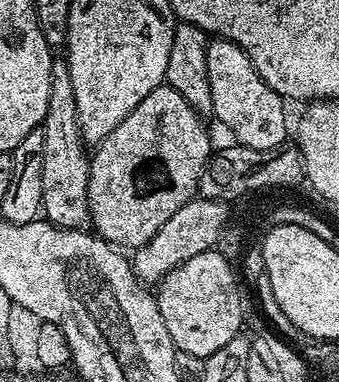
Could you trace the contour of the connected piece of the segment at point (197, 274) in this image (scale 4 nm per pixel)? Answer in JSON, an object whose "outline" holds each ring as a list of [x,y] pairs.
{"outline":[[[214,248],[212,250],[204,250],[199,256],[191,256],[191,260],[187,260],[183,264],[179,264],[166,278],[161,279],[155,290],[159,316],[163,316],[163,324],[167,324],[167,332],[171,332],[171,340],[178,351],[189,353],[191,356],[195,356],[196,358],[203,360],[207,356],[211,356],[211,352],[215,352],[219,348],[223,348],[223,344],[228,344],[236,334],[242,333],[243,327],[241,327],[241,321],[244,320],[245,314],[241,311],[241,290],[237,287],[237,278],[233,275],[233,269],[234,267],[231,263],[227,261],[216,248]]]}

